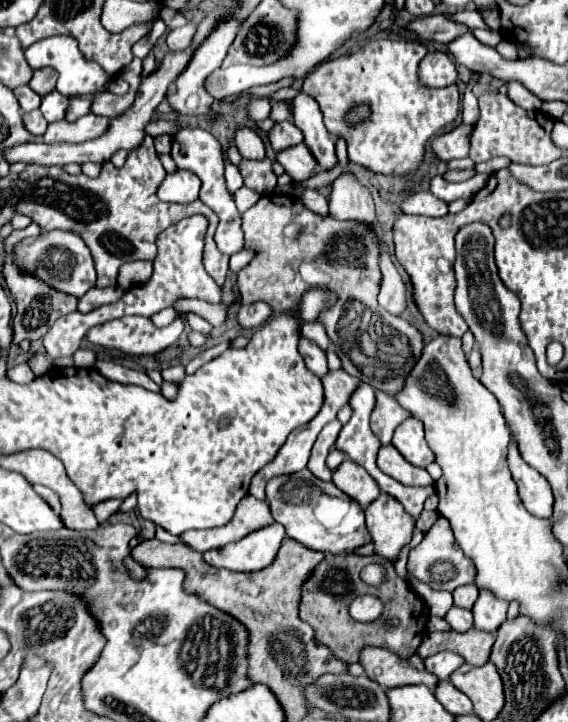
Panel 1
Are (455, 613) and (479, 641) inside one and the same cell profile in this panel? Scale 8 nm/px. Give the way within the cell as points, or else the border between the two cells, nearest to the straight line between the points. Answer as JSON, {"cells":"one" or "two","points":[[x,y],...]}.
{"cells":"two","points":[[450,629],[454,630],[455,632],[467,632],[467,630],[470,630],[473,627]]}

